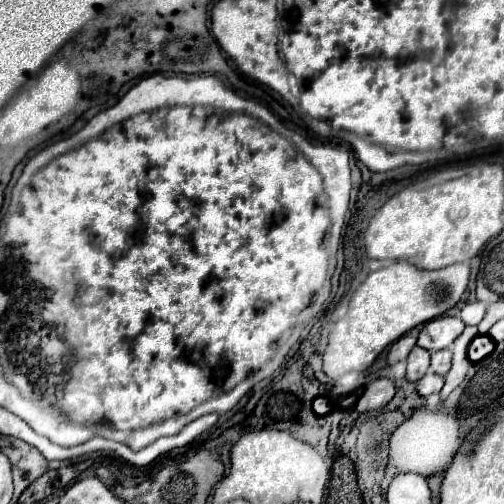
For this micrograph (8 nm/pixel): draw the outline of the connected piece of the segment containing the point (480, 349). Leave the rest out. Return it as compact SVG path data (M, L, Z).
M478 334L478 336L470 342L470 346L468 346L468 358L470 358L472 362L478 362L478 360L482 360L484 356L488 356L492 350L494 350L494 342L492 342L488 336Z

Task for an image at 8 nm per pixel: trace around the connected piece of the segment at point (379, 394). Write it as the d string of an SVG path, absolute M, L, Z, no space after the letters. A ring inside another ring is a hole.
M388 378L372 380L358 400L358 412L372 412L384 408L394 398L394 382Z

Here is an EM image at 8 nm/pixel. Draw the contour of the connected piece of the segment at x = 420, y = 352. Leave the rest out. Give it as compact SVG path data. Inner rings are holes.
M414 346L412 352L410 352L410 356L408 356L408 372L406 372L406 378L410 382L420 380L428 372L428 366L430 366L430 352L426 348Z

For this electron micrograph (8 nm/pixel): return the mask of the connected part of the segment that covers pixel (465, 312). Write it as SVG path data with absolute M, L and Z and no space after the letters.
M472 302L472 304L466 304L460 312L460 318L464 320L464 324L470 324L470 326L476 326L486 314L486 304L482 302Z

